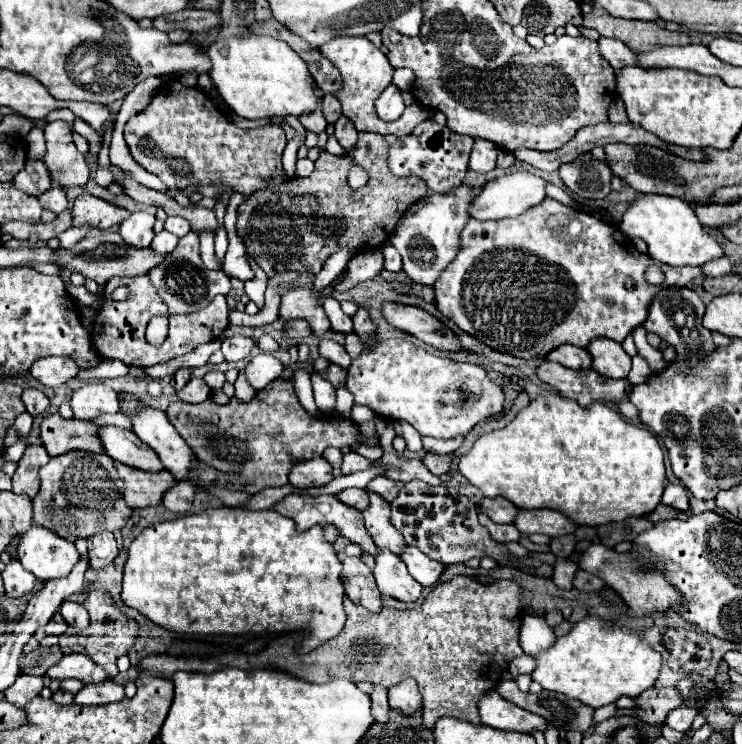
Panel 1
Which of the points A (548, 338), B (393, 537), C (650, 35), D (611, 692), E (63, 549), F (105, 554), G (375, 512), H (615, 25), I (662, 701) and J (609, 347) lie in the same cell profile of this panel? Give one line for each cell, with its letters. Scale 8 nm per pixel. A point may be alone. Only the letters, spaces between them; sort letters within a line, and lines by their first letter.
A
B G
C H
D
E
F
I
J

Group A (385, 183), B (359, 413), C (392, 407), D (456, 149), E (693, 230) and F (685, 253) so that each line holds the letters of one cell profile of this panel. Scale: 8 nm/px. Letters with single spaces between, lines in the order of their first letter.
A
B
C
D
E F

